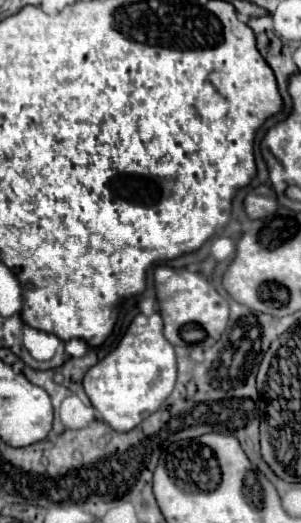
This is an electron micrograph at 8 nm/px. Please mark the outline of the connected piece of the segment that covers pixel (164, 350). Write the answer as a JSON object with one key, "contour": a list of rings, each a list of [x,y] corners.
{"contour":[[[159,312],[149,318],[139,314],[127,328],[119,346],[85,374],[85,392],[93,408],[117,432],[129,432],[147,416],[159,410],[169,398],[177,380],[175,348],[163,336],[163,320]]]}

